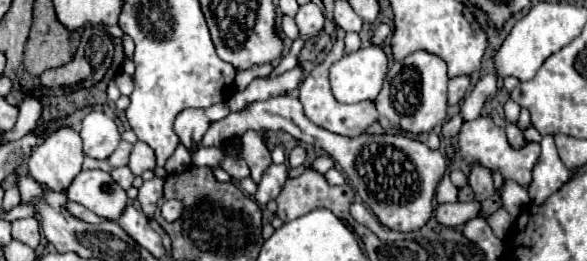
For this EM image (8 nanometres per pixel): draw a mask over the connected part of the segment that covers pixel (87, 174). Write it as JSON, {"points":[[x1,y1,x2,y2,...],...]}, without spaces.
{"points":[[82,170,66,194,68,200,86,206,90,212,110,222,118,222,122,210,128,206,126,190,120,188,112,176,102,170]]}

